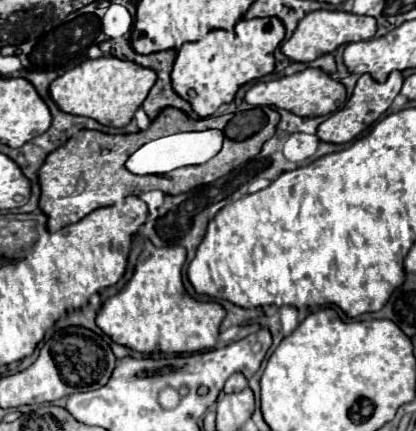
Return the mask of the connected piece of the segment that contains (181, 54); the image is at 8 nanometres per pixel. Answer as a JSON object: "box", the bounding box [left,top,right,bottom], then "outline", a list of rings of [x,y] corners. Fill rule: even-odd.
{"box":[172,17,284,117],"outline":[[[278,17],[272,19],[240,19],[234,27],[234,31],[210,31],[206,33],[206,37],[202,37],[200,41],[194,43],[184,43],[178,49],[174,67],[172,67],[172,87],[174,91],[184,97],[192,109],[200,115],[200,117],[210,117],[216,113],[216,109],[224,103],[230,103],[238,91],[238,87],[242,87],[248,81],[254,79],[262,79],[266,75],[270,75],[274,71],[274,49],[282,43],[284,39],[284,25],[282,21],[278,21]]]}

